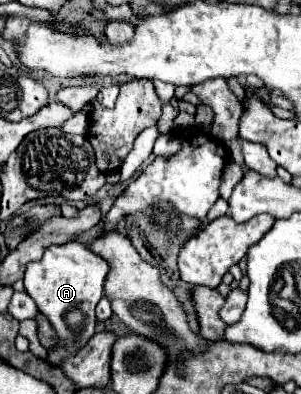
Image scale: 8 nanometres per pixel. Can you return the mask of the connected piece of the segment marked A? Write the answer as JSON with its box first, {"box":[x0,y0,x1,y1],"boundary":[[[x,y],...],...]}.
{"box":[23,241,107,365],"boundary":[[[73,241],[67,245],[53,245],[45,249],[41,261],[29,263],[23,283],[25,291],[35,299],[39,311],[49,319],[53,329],[59,335],[61,345],[49,351],[47,361],[59,365],[63,357],[69,353],[77,353],[89,337],[95,333],[95,305],[103,297],[103,283],[107,275],[107,261],[99,259],[99,255],[91,253],[83,243]]]}

